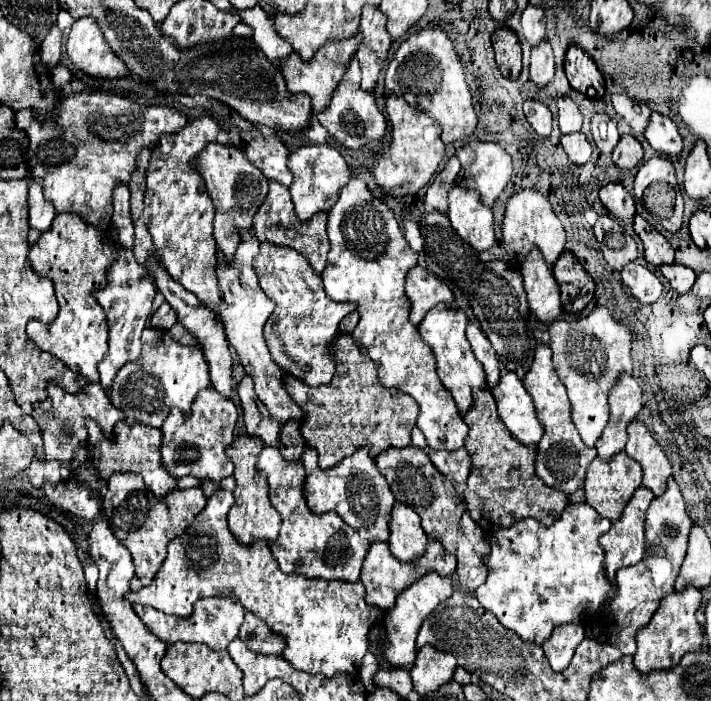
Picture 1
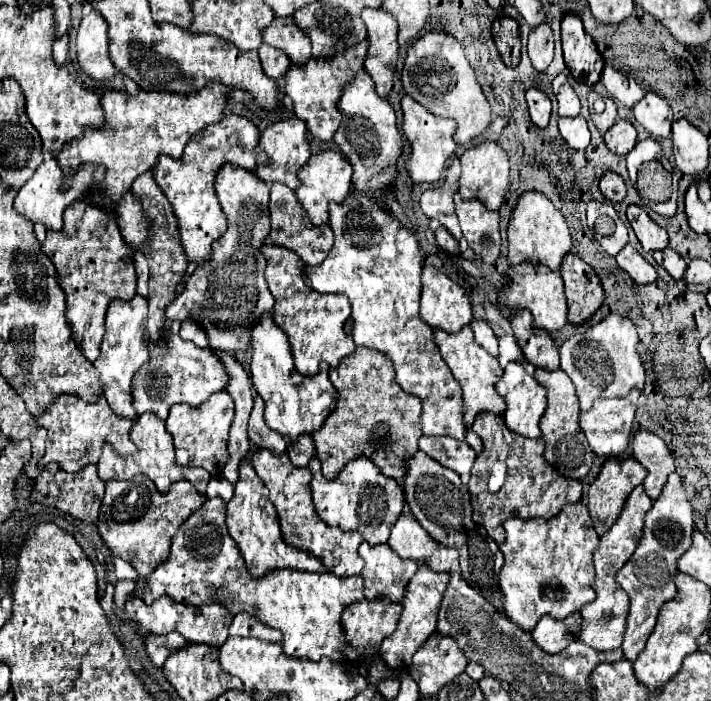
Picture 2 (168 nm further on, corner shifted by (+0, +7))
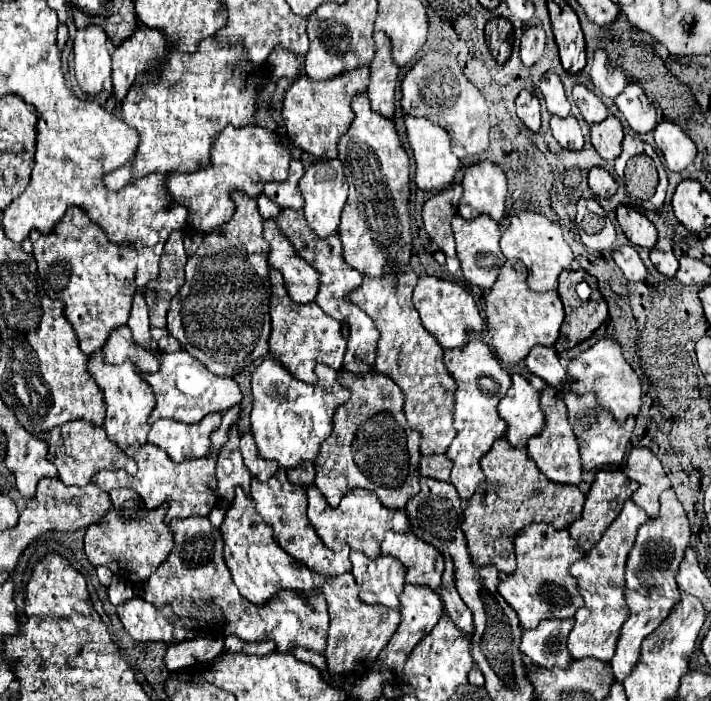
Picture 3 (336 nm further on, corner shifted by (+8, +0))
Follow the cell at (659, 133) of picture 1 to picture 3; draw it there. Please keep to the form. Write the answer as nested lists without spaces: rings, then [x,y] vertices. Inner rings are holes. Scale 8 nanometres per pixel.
[[[628,84],[614,102],[636,134],[648,134],[656,128],[656,108],[638,84]]]

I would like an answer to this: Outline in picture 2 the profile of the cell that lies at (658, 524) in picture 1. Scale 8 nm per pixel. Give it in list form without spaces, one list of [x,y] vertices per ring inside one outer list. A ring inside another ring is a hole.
[[[672,473],[660,497],[654,501],[652,509],[646,513],[644,533],[642,533],[642,539],[634,555],[616,573],[616,581],[630,597],[630,611],[626,617],[626,631],[624,631],[624,641],[622,641],[624,657],[630,661],[634,661],[636,655],[644,649],[648,635],[652,633],[656,625],[660,605],[664,601],[670,601],[676,595],[676,587],[674,587],[674,575],[678,573],[676,561],[690,547],[692,531],[694,531],[694,517],[692,517],[692,507],[682,487],[682,477],[678,473]]]

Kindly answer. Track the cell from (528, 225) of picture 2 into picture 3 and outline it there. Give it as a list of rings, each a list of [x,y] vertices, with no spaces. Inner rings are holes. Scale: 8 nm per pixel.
[[[520,212],[510,220],[510,226],[502,234],[500,248],[506,258],[522,260],[528,268],[528,288],[532,292],[548,292],[558,288],[558,276],[564,270],[574,270],[574,254],[570,246],[566,244],[562,230],[558,224],[548,220],[544,214],[538,212]]]

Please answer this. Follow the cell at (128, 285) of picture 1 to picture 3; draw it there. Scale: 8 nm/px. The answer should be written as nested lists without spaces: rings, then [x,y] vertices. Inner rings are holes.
[[[92,354],[88,366],[104,394],[104,402],[106,402],[104,428],[108,432],[108,438],[112,438],[112,442],[116,442],[122,450],[126,450],[132,444],[146,444],[146,436],[150,432],[148,416],[154,410],[152,388],[146,384],[144,378],[140,378],[132,370],[130,362],[124,362],[120,366],[104,366],[104,362],[100,362],[100,354]]]

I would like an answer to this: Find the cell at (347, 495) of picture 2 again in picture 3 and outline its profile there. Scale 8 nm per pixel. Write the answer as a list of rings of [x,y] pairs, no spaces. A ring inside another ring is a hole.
[[[310,486],[306,490],[308,494],[308,520],[314,526],[320,540],[330,548],[338,550],[342,544],[348,544],[352,550],[364,552],[368,558],[380,556],[380,544],[386,530],[394,532],[410,532],[410,522],[406,518],[406,512],[402,510],[388,510],[382,506],[382,502],[376,498],[376,494],[368,490],[354,490],[348,492],[338,508],[328,506],[328,502],[322,498],[320,490],[316,486]]]

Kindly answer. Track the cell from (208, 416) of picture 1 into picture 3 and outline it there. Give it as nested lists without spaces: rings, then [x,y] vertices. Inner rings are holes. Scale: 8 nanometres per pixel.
[[[208,414],[208,418],[192,426],[184,426],[184,422],[158,420],[152,424],[148,442],[168,452],[174,462],[204,458],[210,448],[210,434],[220,426],[220,420],[222,414]]]

